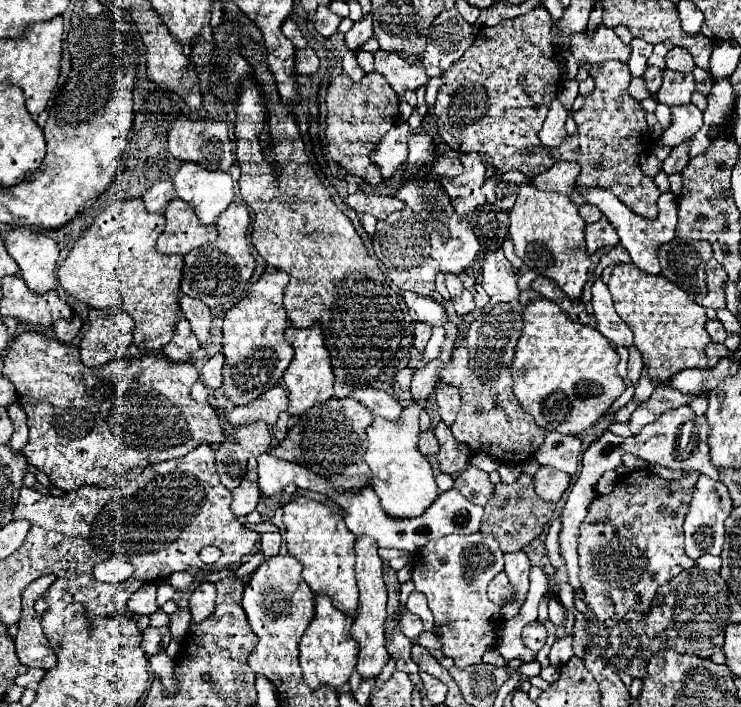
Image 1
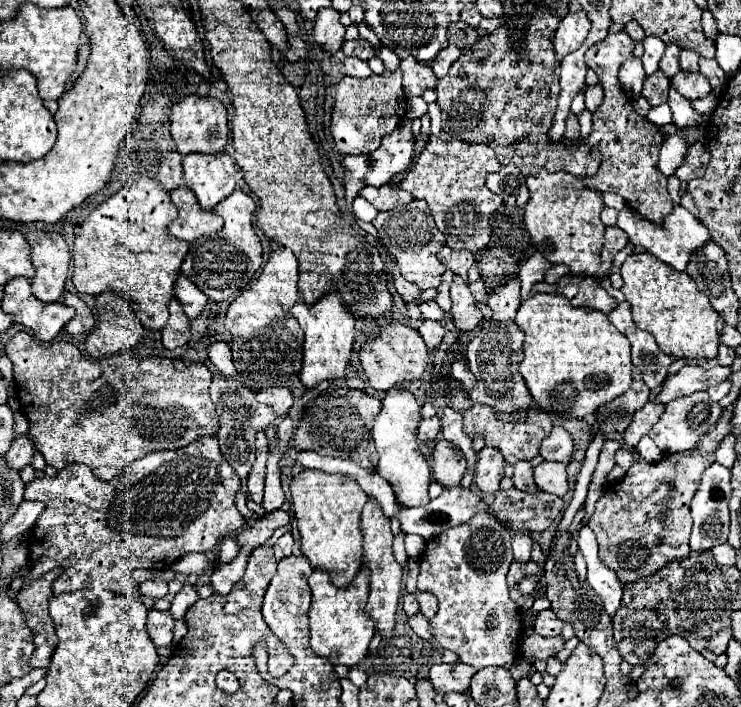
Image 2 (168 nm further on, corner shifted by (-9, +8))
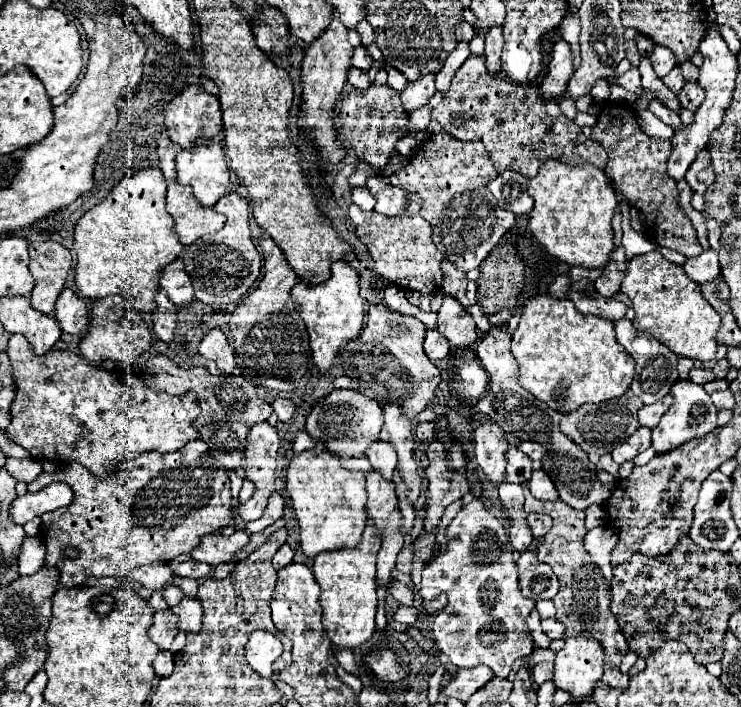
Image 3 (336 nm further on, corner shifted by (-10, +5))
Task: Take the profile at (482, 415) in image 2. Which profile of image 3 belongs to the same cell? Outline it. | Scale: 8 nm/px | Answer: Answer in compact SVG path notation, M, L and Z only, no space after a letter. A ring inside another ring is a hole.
M510 447L506 453L506 481L508 483L528 483L530 473L532 473L532 459L528 459L528 455L524 455L522 451L518 451L516 447Z

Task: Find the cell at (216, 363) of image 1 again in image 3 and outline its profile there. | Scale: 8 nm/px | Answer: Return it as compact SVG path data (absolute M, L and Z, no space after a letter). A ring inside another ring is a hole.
M210 329L204 339L198 345L198 353L204 355L206 359L214 361L216 367L224 373L234 373L236 369L236 355L232 351L232 347L228 345L226 335L222 333L222 329Z

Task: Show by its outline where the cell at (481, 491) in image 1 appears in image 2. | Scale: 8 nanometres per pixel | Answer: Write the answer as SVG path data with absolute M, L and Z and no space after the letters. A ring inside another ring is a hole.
M483 448L477 454L477 464L475 464L475 478L473 484L479 492L483 494L495 494L499 490L499 482L505 476L503 474L503 456L495 448Z

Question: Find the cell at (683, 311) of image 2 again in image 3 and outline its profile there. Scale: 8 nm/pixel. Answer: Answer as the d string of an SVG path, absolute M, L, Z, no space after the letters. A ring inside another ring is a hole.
M660 251L632 257L628 261L628 273L622 281L622 293L634 305L634 327L642 333L650 333L678 357L710 361L716 357L716 333L722 317L702 297L700 285L692 283L682 267L664 259Z

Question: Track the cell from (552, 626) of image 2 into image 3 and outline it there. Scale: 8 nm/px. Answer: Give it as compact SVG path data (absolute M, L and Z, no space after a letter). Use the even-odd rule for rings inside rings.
M542 619L542 631L550 639L564 639L564 625L558 619Z

